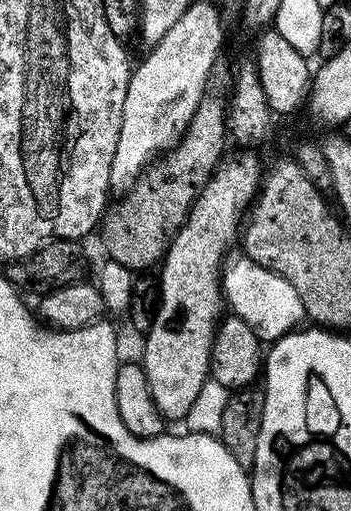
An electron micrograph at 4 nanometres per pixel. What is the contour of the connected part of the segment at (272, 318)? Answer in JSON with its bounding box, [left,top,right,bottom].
[221,258,305,341]

